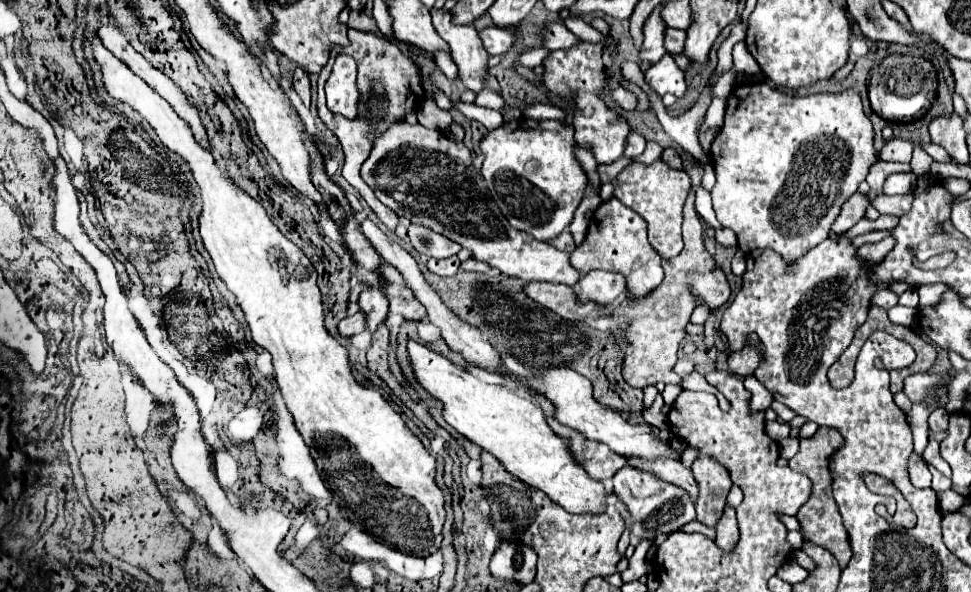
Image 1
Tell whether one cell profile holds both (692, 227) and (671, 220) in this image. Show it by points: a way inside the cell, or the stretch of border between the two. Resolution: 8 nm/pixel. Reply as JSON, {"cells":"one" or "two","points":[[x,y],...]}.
{"cells":"two","points":[[665,259],[678,257],[684,249],[682,210],[692,187]]}

